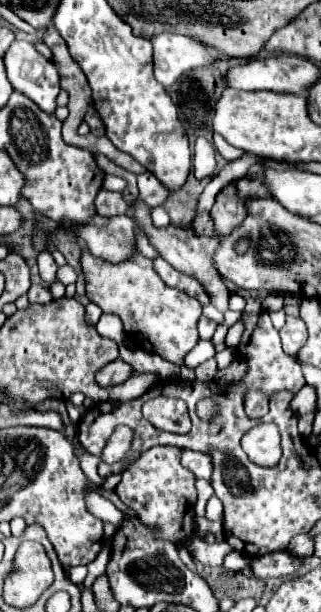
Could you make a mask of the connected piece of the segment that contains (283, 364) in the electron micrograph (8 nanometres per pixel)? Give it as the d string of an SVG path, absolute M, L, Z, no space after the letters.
M265 311L243 313L241 321L245 325L245 331L243 331L241 343L237 347L237 355L241 355L247 363L247 371L241 377L241 381L245 385L243 405L245 405L245 413L249 417L259 419L269 411L271 395L275 395L279 391L297 393L305 385L305 377L303 377L301 365L297 363L297 359L285 355L285 351L281 349L279 331L273 327L273 323L269 319L269 313L265 313Z

